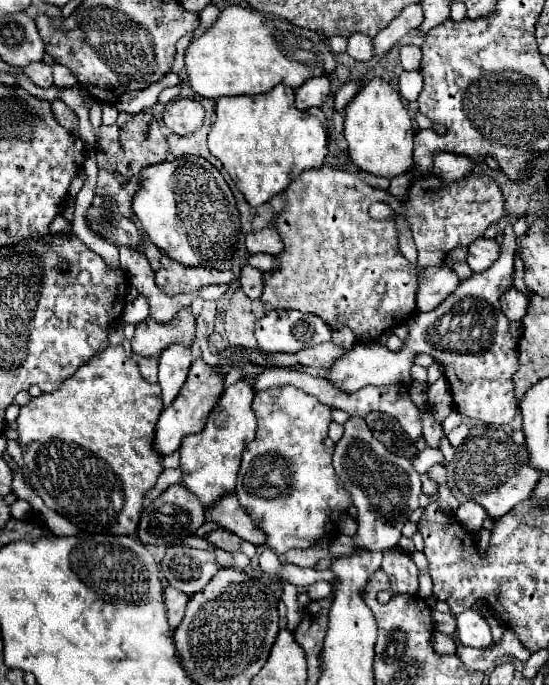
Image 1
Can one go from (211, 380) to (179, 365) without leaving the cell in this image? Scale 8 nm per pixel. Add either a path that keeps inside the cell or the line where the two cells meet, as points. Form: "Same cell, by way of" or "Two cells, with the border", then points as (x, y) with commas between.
Two cells, with the border (164, 407), (169, 407), (171, 403), (174, 403), (181, 387), (183, 387), (183, 383), (187, 380), (187, 375), (194, 361)

